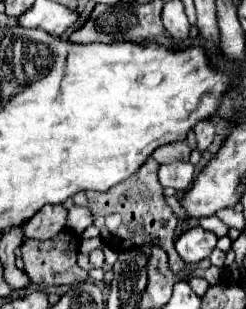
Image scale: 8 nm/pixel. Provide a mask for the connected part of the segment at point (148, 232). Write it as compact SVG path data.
M148 158L148 162L136 174L112 186L110 190L86 192L88 210L92 212L94 224L100 228L100 232L110 234L110 236L102 236L106 246L114 250L128 250L128 246L134 246L134 244L156 244L168 254L172 270L182 270L188 264L180 260L172 242L172 234L178 220L170 210L170 206L166 204L164 188L158 182L158 168L160 166L156 166L156 160Z

